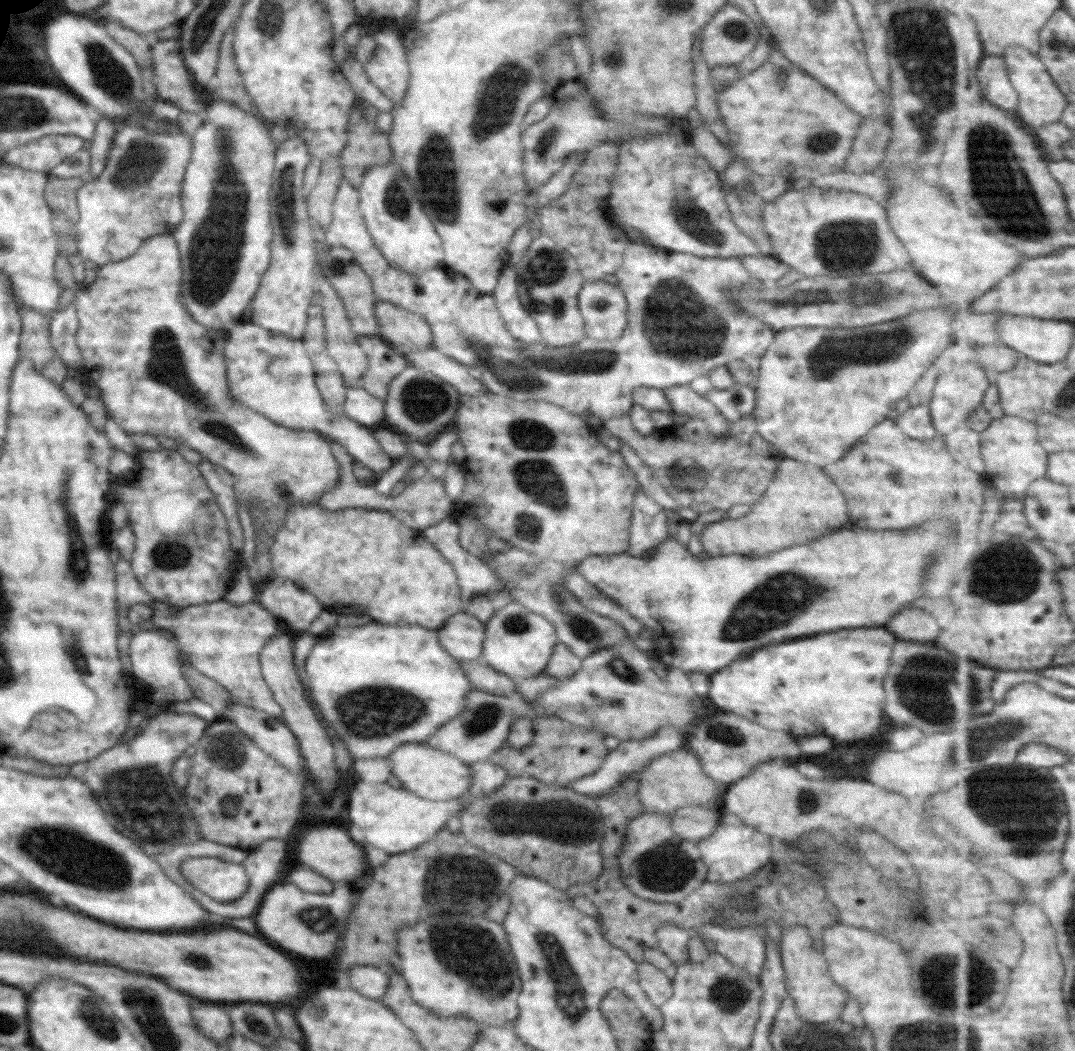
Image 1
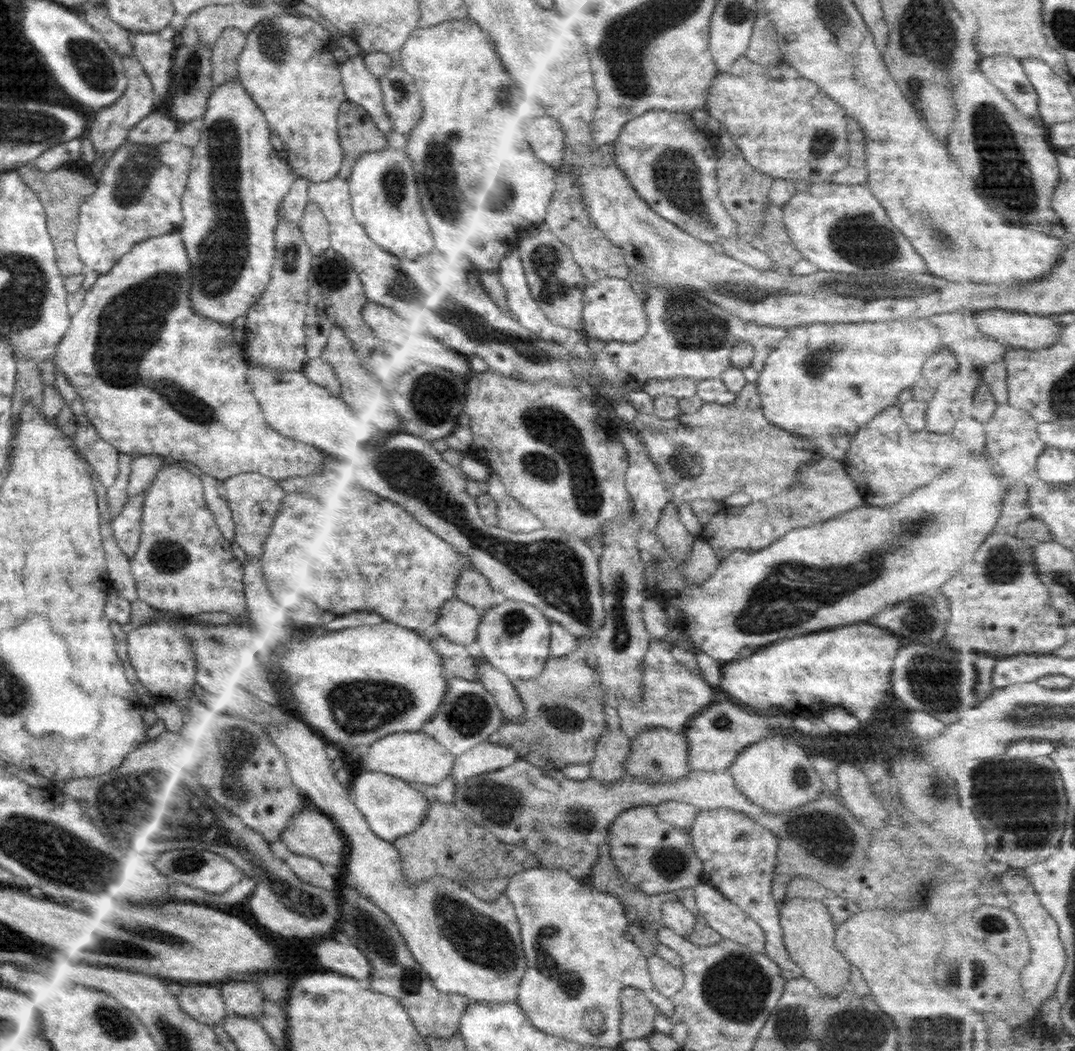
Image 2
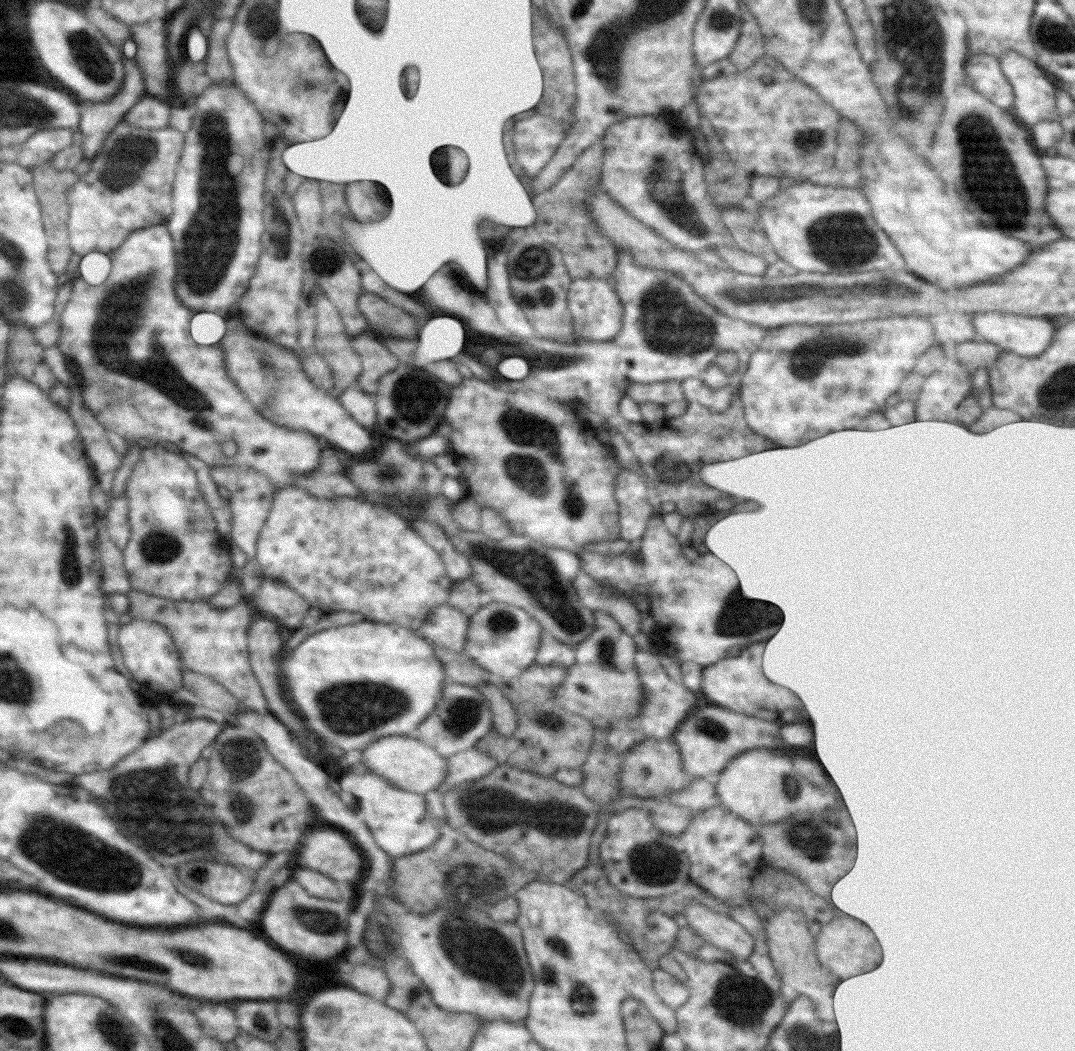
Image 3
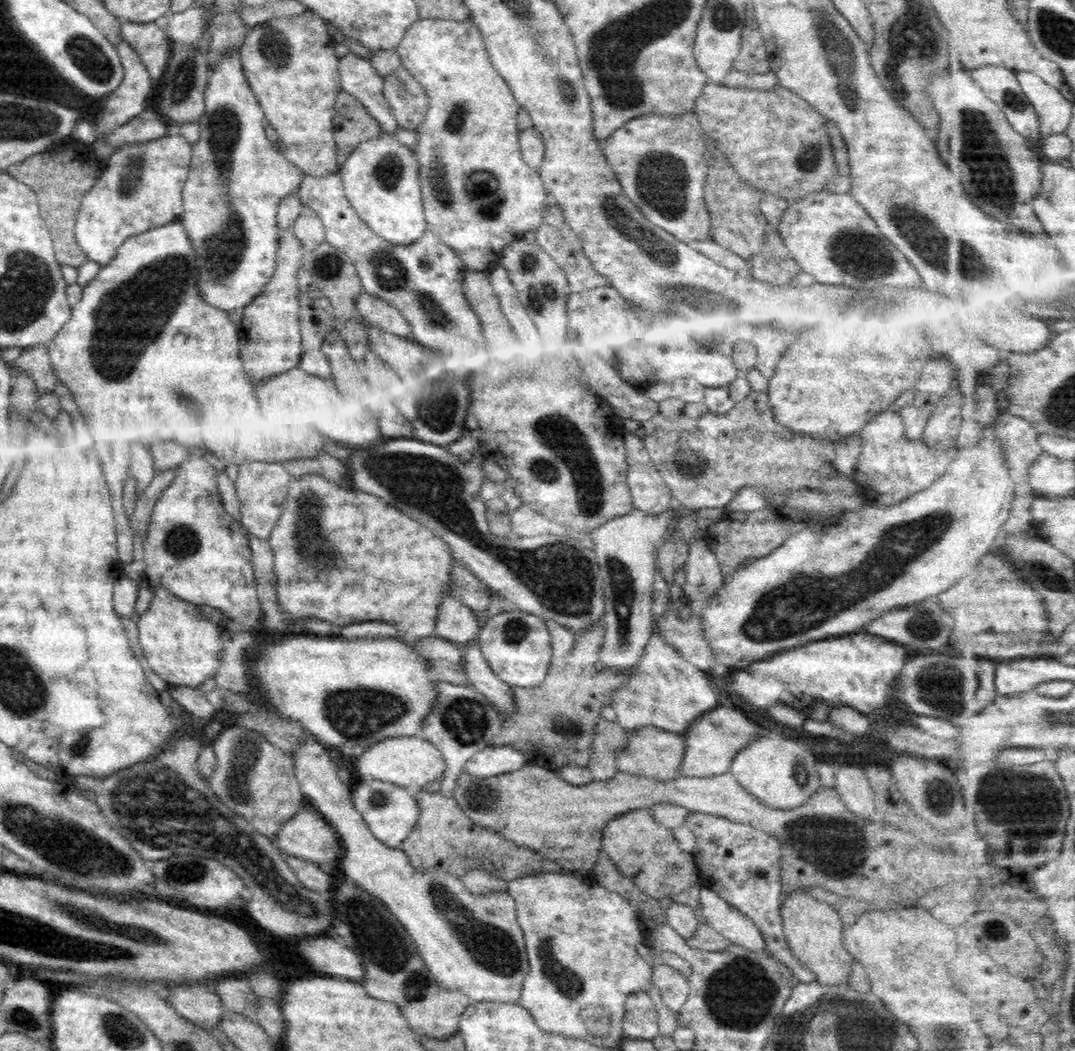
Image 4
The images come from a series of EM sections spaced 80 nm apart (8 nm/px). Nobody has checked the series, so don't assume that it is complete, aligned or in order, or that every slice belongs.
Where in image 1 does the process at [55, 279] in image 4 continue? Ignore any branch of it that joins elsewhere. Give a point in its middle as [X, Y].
[5, 222]

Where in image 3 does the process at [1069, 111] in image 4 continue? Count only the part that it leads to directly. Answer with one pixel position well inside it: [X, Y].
[1037, 102]

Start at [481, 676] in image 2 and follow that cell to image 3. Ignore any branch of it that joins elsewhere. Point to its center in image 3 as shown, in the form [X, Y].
[505, 717]

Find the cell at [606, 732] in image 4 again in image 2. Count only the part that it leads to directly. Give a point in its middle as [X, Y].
[613, 747]

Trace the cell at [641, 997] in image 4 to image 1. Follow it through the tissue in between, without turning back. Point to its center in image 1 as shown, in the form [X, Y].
[632, 1030]

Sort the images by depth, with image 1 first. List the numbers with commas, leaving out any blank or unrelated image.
1, 3, 2, 4

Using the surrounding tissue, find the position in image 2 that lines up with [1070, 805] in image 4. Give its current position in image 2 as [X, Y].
[1067, 798]

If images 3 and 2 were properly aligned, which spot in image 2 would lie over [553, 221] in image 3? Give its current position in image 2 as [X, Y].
[568, 218]

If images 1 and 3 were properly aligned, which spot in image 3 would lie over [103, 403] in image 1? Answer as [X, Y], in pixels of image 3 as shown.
[92, 398]

